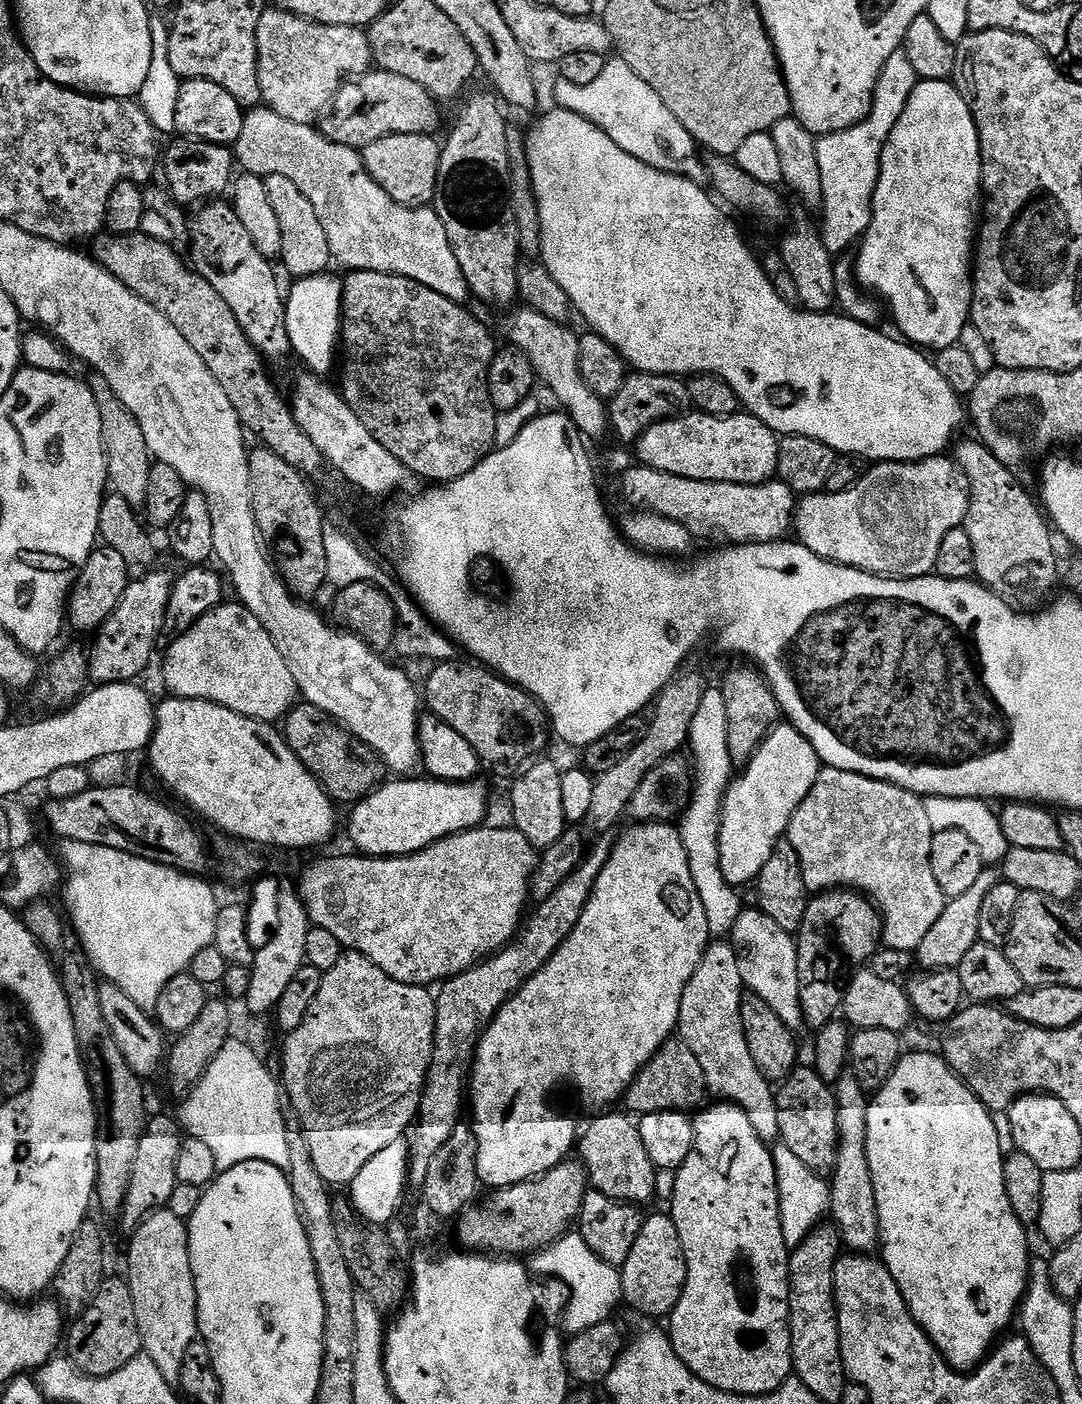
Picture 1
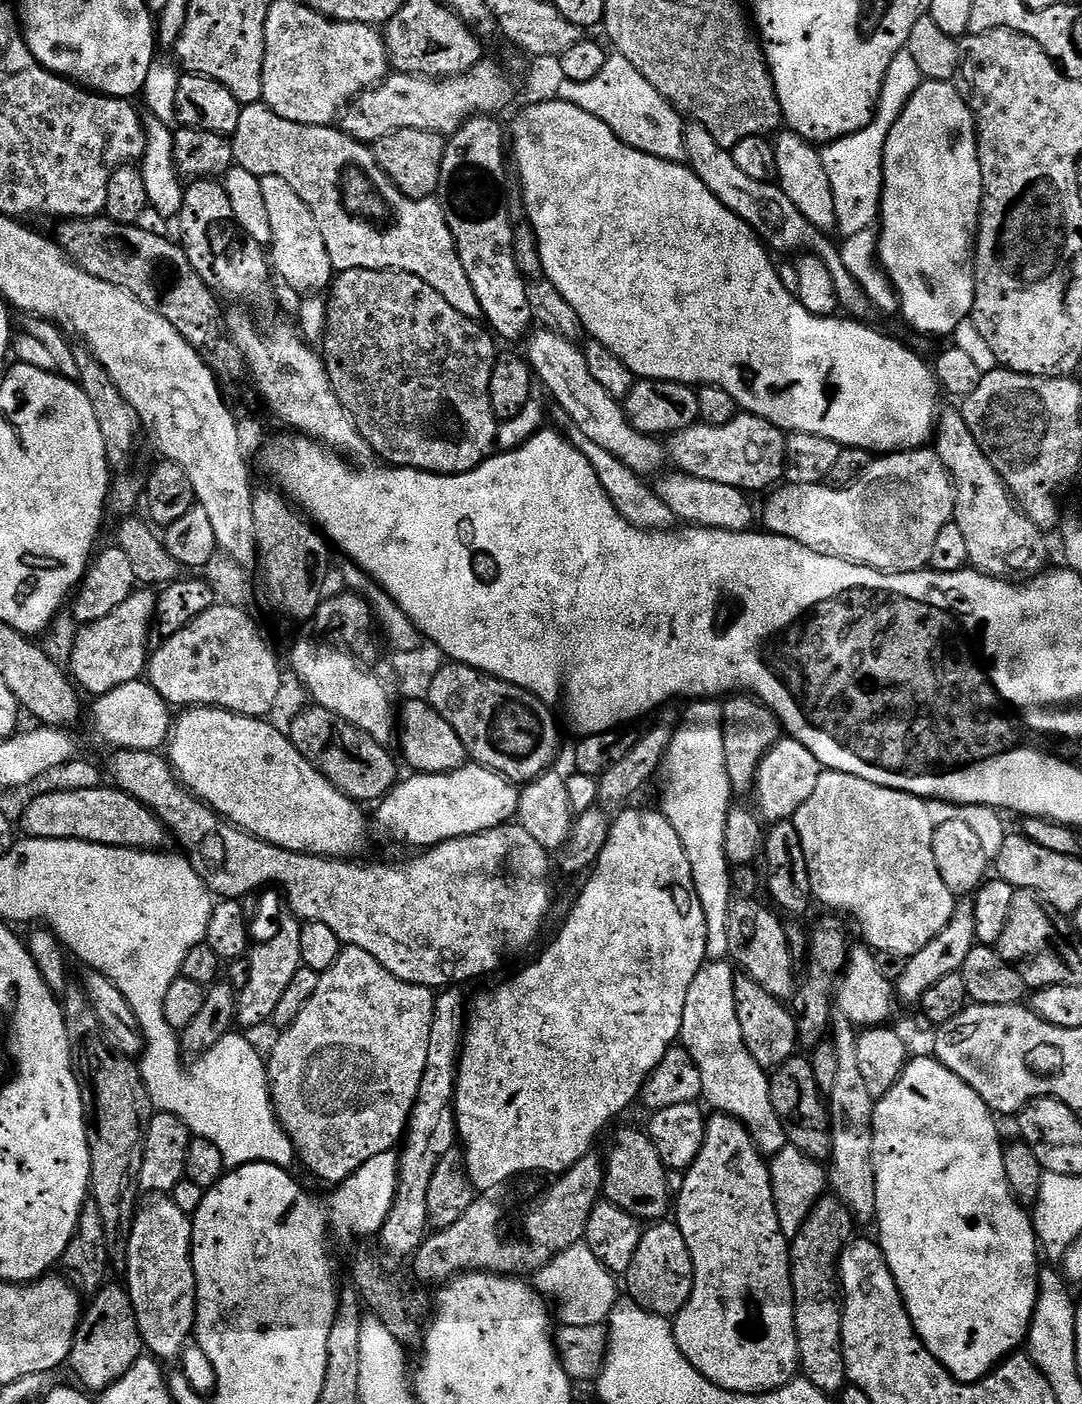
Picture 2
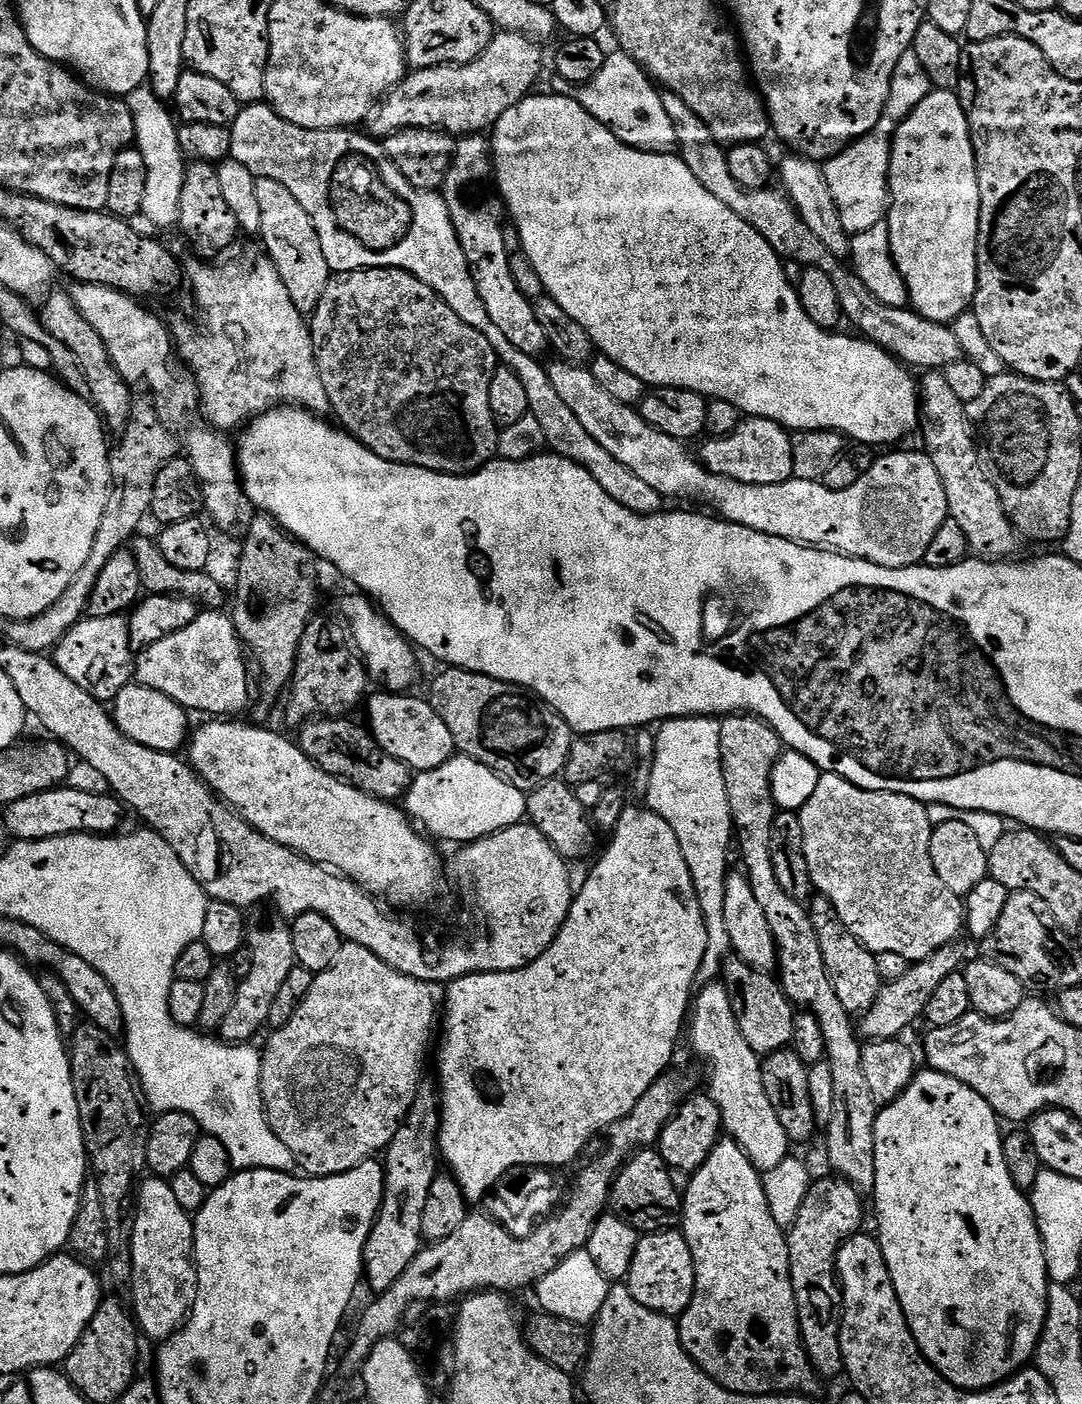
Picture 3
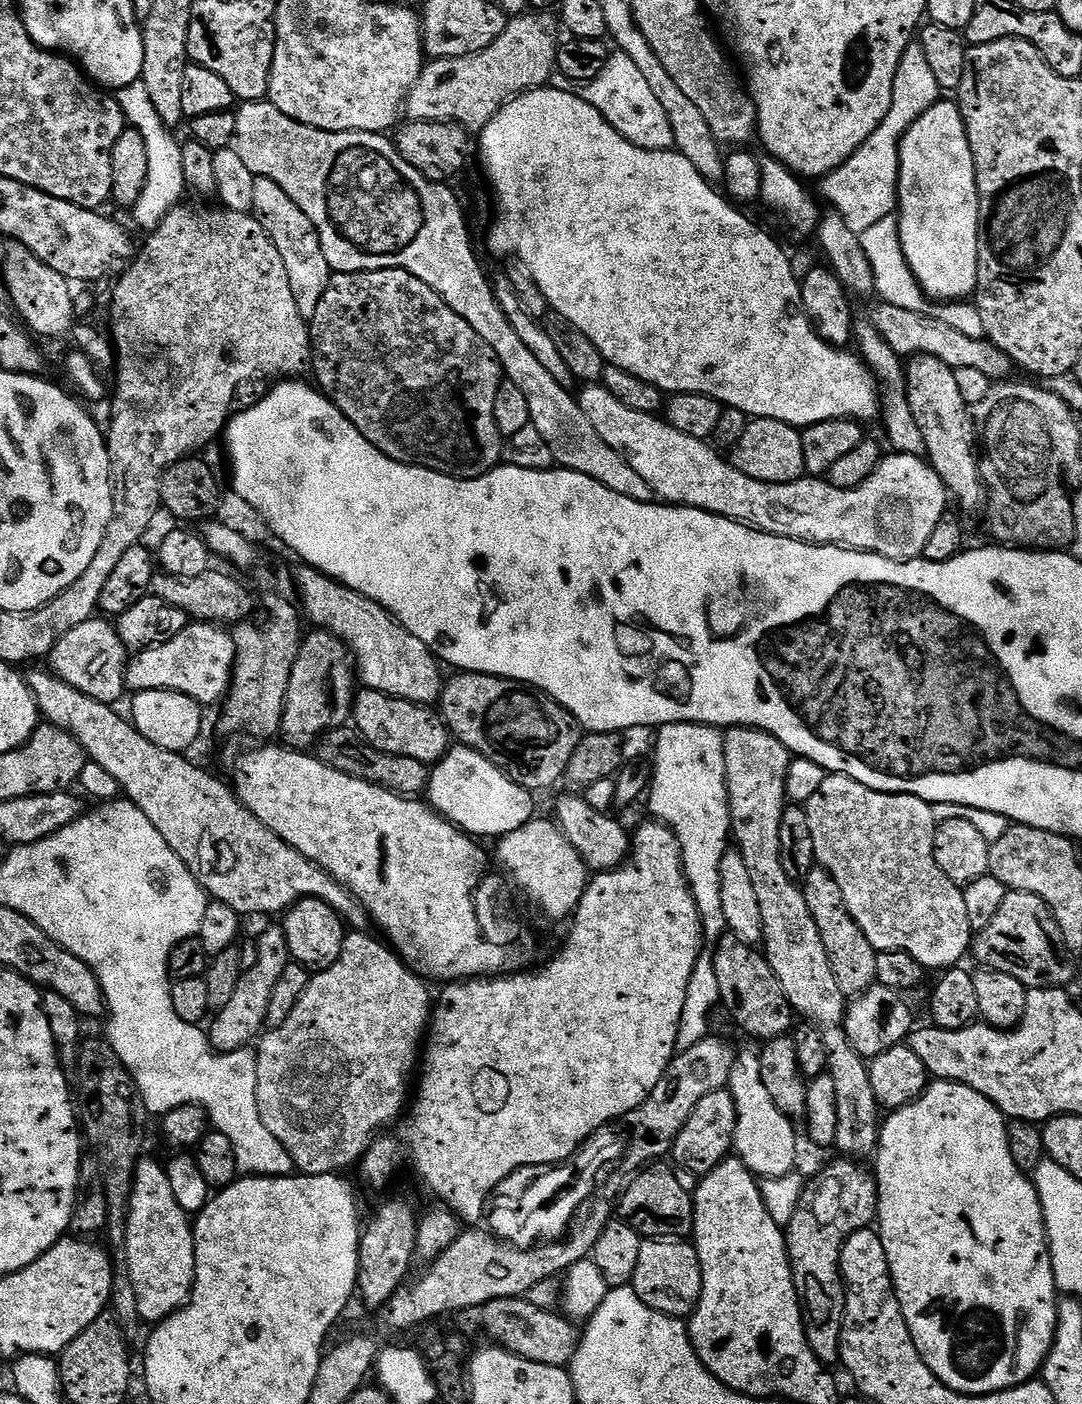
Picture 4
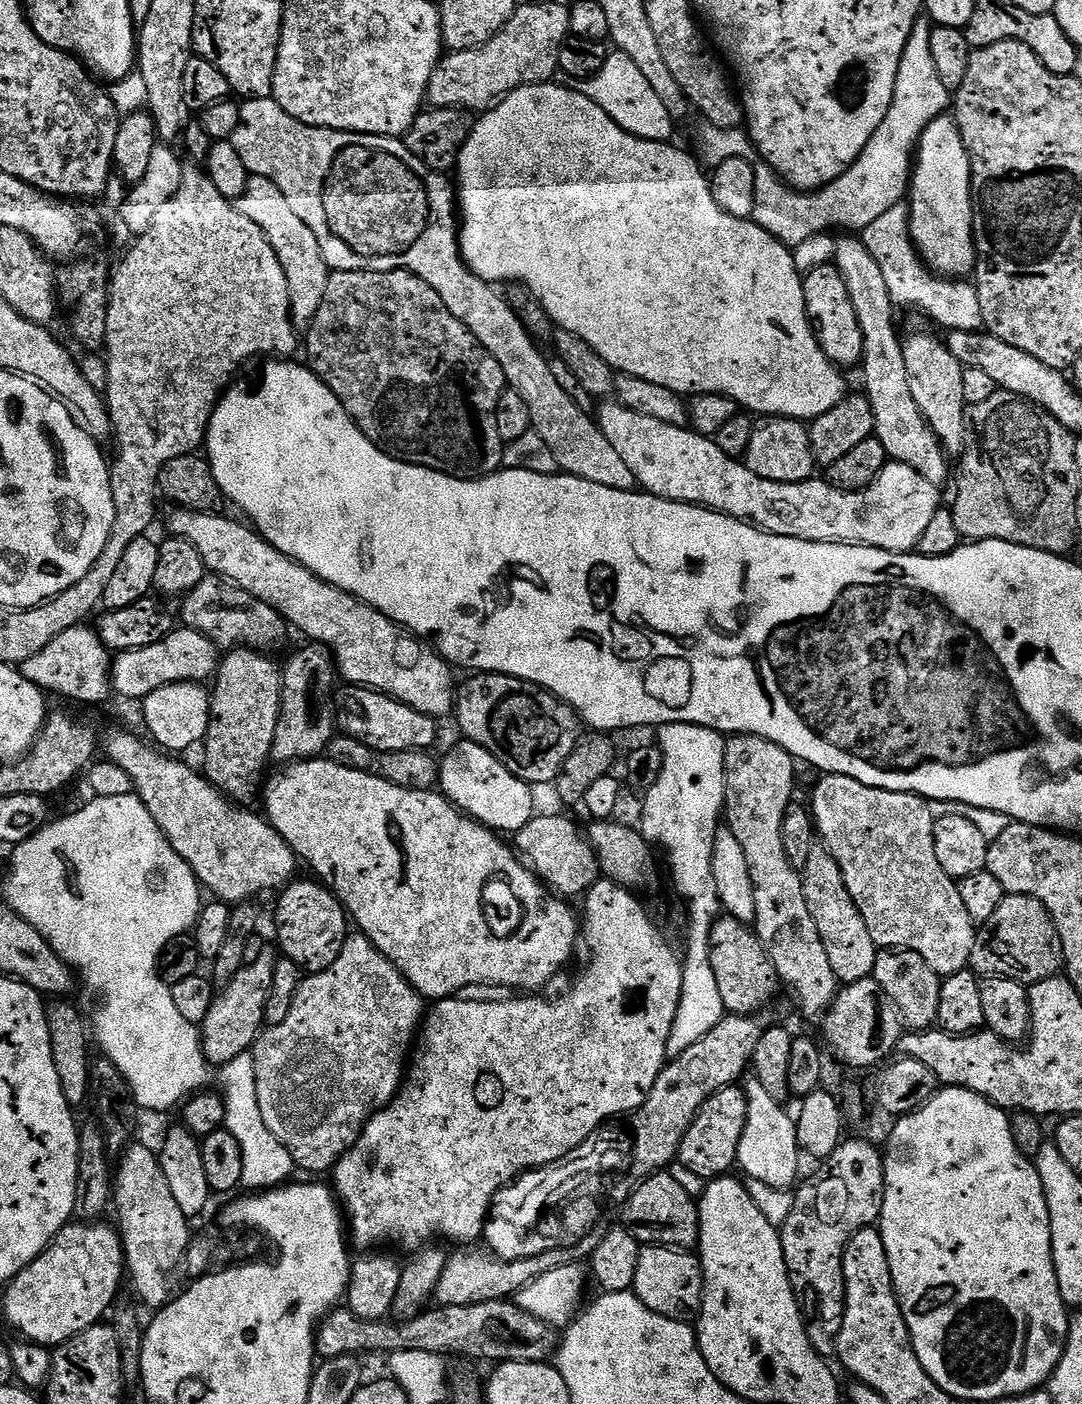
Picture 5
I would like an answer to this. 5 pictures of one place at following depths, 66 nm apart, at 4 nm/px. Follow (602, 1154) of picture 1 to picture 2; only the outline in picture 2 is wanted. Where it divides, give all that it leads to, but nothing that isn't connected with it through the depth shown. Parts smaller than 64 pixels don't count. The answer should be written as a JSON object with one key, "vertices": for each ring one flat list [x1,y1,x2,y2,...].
{"vertices":[[624,1130,604,1160,603,1197,612,1205,626,1210,641,1222,658,1222,665,1219,672,1206,672,1191,668,1187,667,1169,658,1152,643,1131]]}

